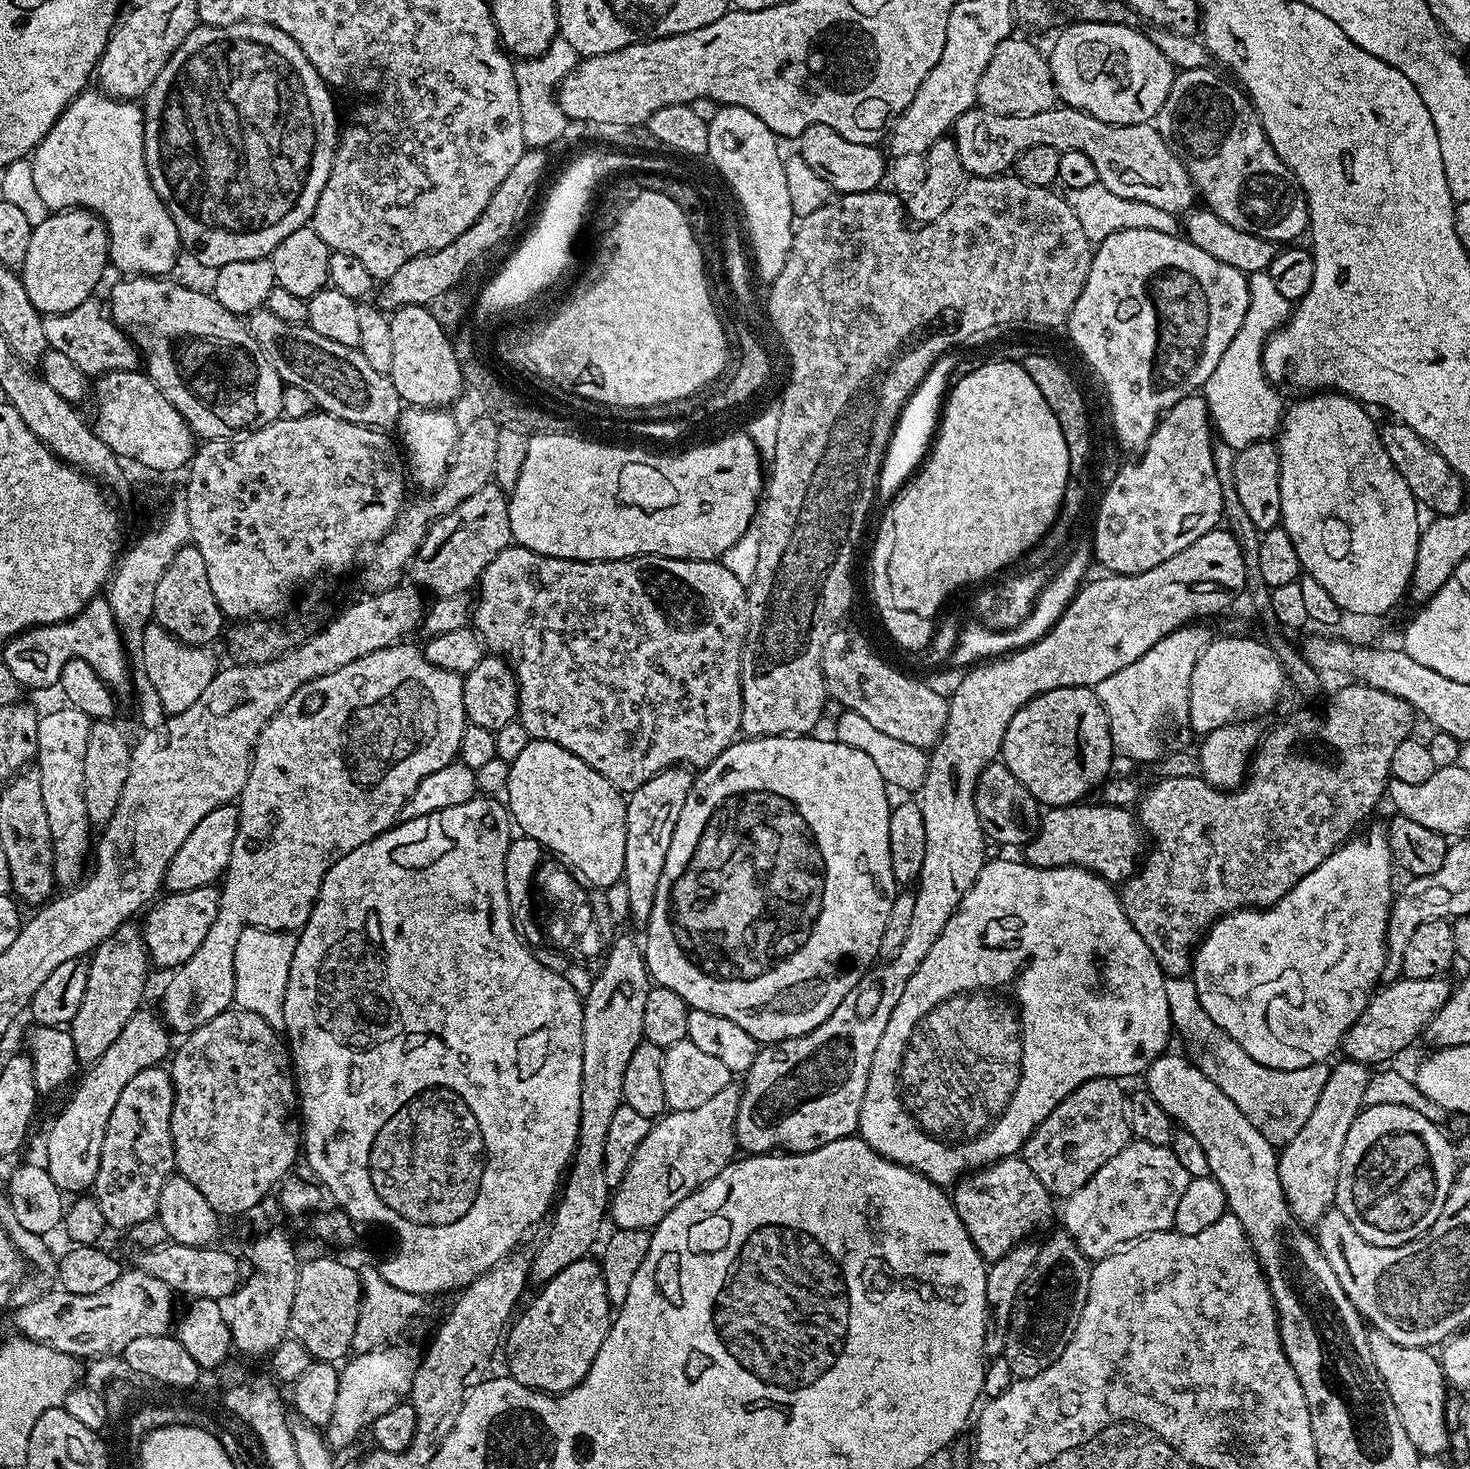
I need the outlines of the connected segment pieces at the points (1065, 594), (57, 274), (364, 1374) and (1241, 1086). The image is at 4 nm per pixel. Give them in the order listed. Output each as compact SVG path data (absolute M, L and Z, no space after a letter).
M1079 532L1075 533L1072 542L1073 544L1067 551L1068 556L1065 555L1052 578L1049 579L1047 584L1043 585L1036 598L1035 606L1027 618L1020 622L1018 626L1008 628L1006 631L994 631L979 622L972 622L972 625L966 630L964 628L961 631L959 641L948 661L950 666L953 665L960 668L959 670L964 670L977 663L1008 655L1010 652L1025 648L1042 639L1056 625L1058 618L1065 612L1066 606L1075 598L1087 581L1090 568L1094 566L1095 548L1091 535L1085 534L1085 536L1082 536Z
M73 208L66 212L52 212L41 225L33 227L30 246L26 249L26 262L22 269L22 279L30 302L45 317L62 315L93 299L94 291L104 276L104 267L109 267L108 231L98 216L83 208Z
M385 1346L353 1355L343 1365L345 1368L339 1369L338 1399L326 1429L329 1448L339 1450L350 1447L359 1438L360 1432L367 1433L372 1423L386 1414L386 1410L394 1410L394 1406L405 1403L416 1377L418 1352L412 1348L396 1347Z
M1165 977L1166 1002L1170 1008L1173 1029L1183 1034L1195 1065L1210 1077L1242 1114L1256 1126L1269 1144L1283 1148L1306 1124L1321 1097L1322 1087L1329 1080L1327 1063L1310 1064L1298 1070L1282 1071L1255 1062L1233 1039L1214 1022L1198 1002L1197 987L1191 977Z

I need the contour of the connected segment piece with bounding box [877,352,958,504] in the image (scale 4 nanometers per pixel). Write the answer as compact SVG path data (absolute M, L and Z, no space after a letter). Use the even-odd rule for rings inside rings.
M945 353L932 364L930 371L923 378L915 391L912 392L910 399L907 400L906 406L900 412L899 421L892 431L891 442L885 452L884 461L881 464L879 482L877 484L877 501L882 504L889 503L895 499L897 492L911 479L911 476L919 469L920 464L927 457L931 444L933 443L936 429L940 420L944 401L952 380L950 378L955 370L958 360L955 353Z

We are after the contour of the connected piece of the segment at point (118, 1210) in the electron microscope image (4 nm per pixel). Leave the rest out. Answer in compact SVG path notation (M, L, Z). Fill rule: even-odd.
M164 1066L147 1068L142 1070L142 1074L134 1074L134 1078L126 1082L126 1090L118 1094L118 1102L106 1126L106 1138L102 1142L102 1158L98 1162L98 1174L94 1185L96 1205L102 1210L102 1218L109 1229L126 1230L134 1226L134 1222L146 1222L156 1216L162 1186L166 1186L166 1182L174 1175L176 1166L170 1130L170 1114L173 1110L172 1074Z

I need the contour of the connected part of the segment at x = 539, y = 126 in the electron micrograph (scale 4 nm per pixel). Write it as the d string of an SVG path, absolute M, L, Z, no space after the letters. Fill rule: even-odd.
M559 38L540 57L519 59L514 65L515 85L522 113L522 134L525 145L532 150L544 150L556 143L570 128L570 121L560 108L556 91L561 81L576 68L580 61L574 46Z

